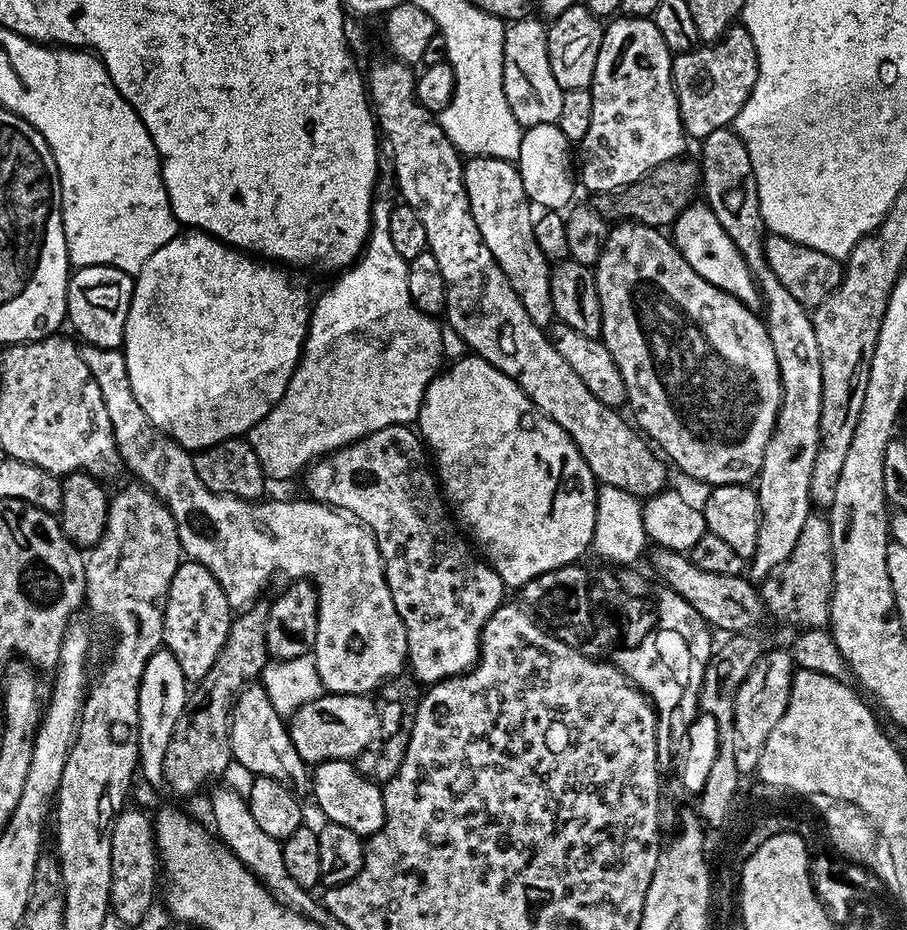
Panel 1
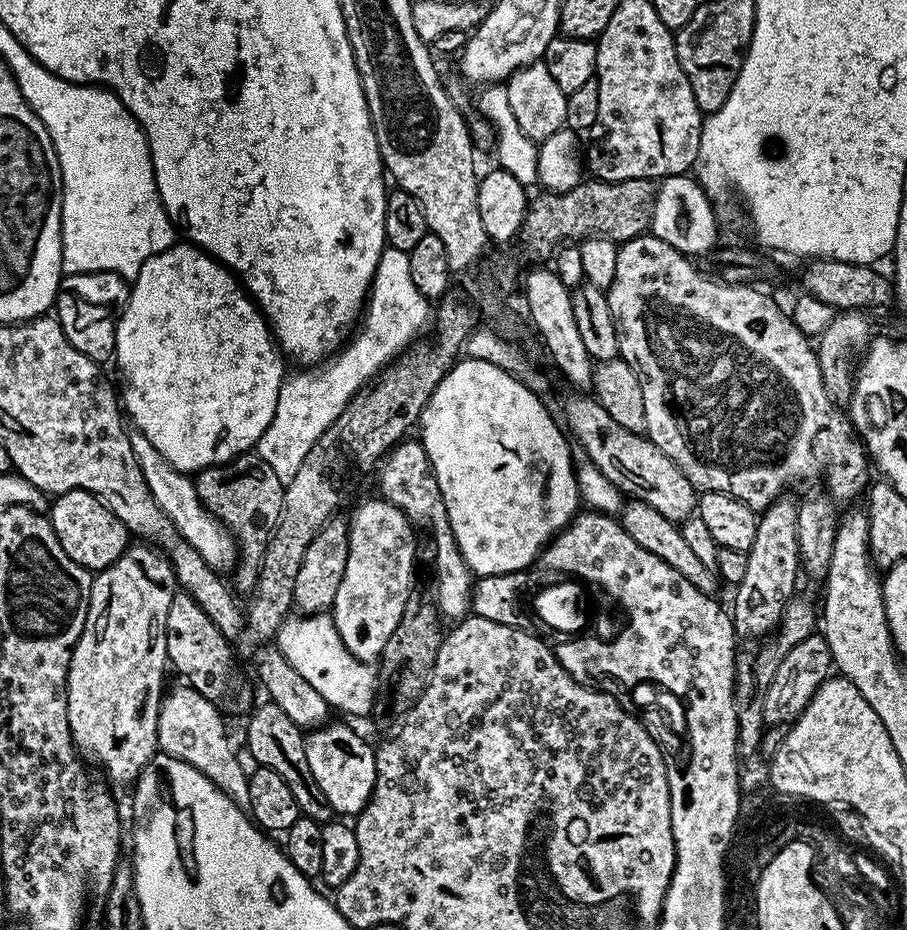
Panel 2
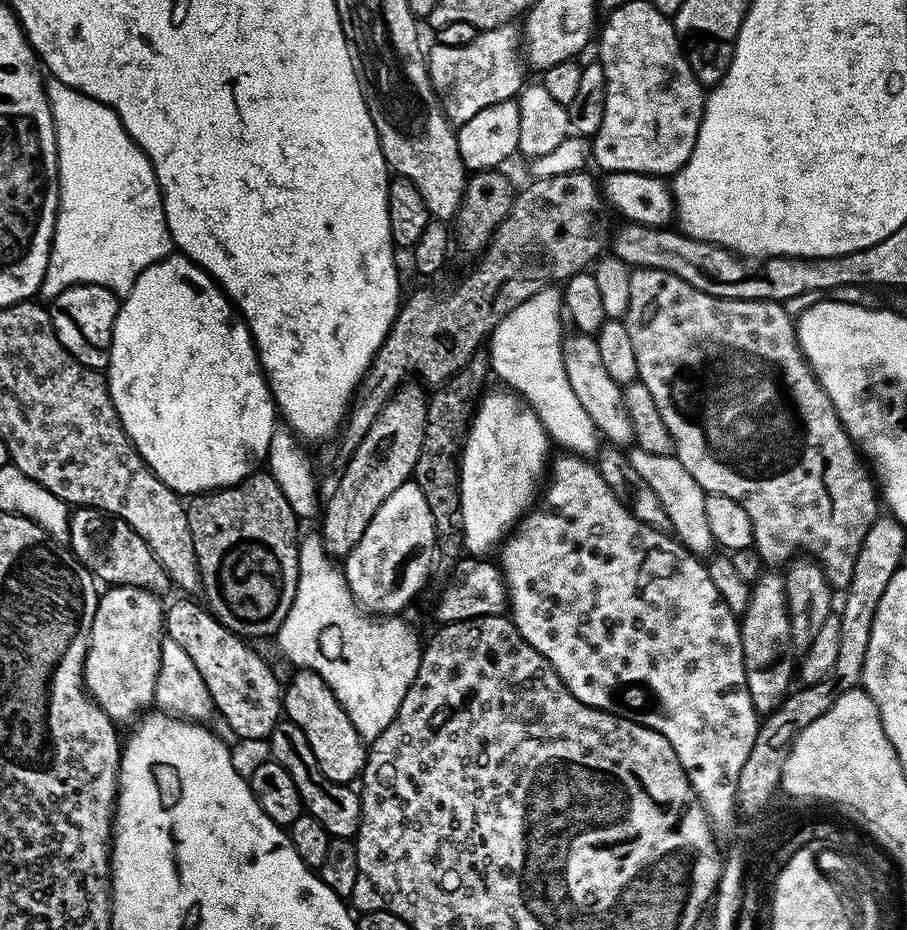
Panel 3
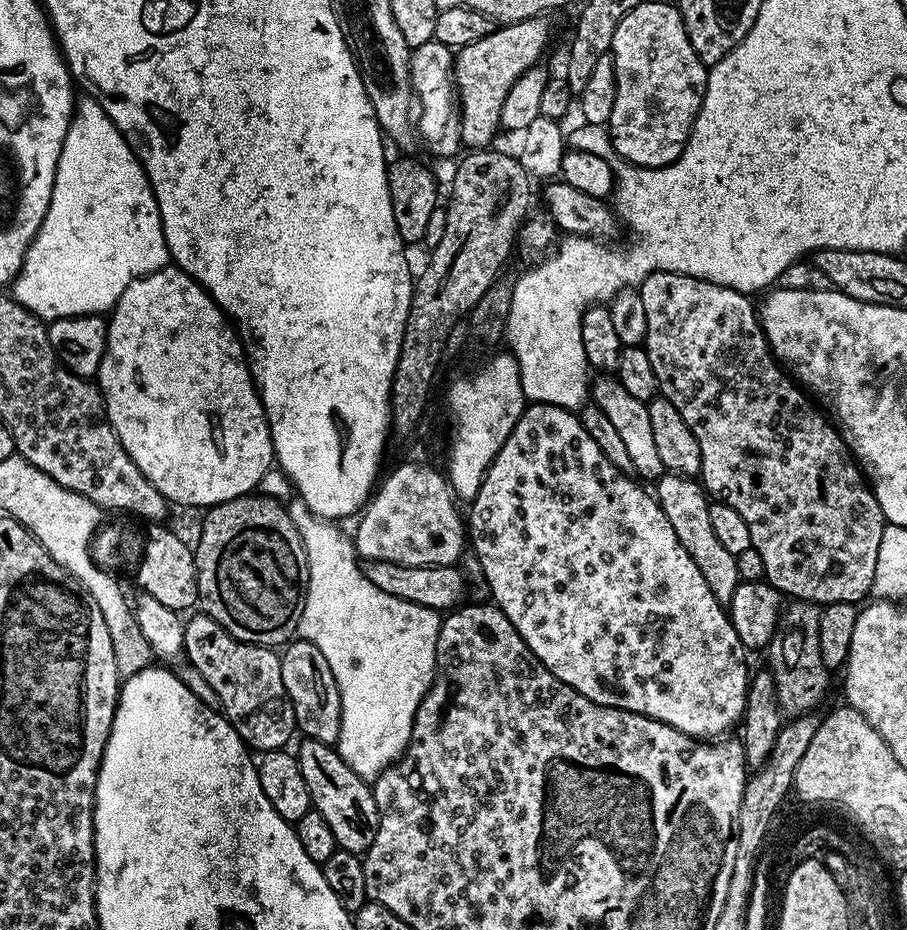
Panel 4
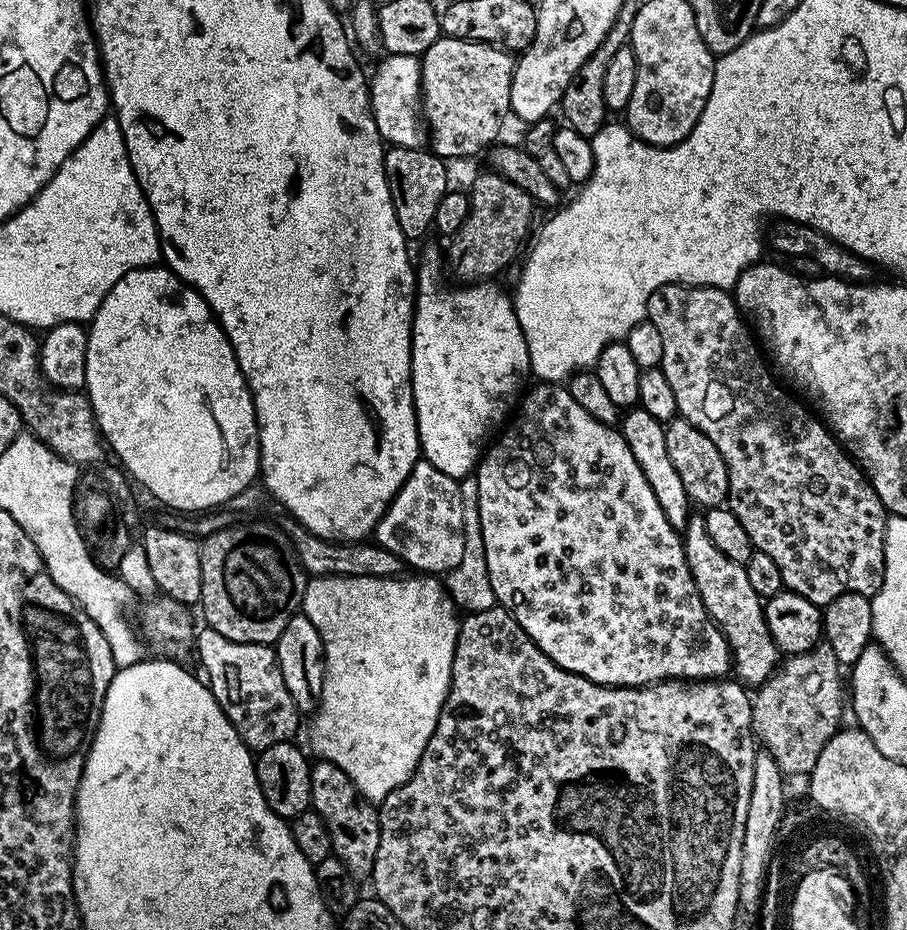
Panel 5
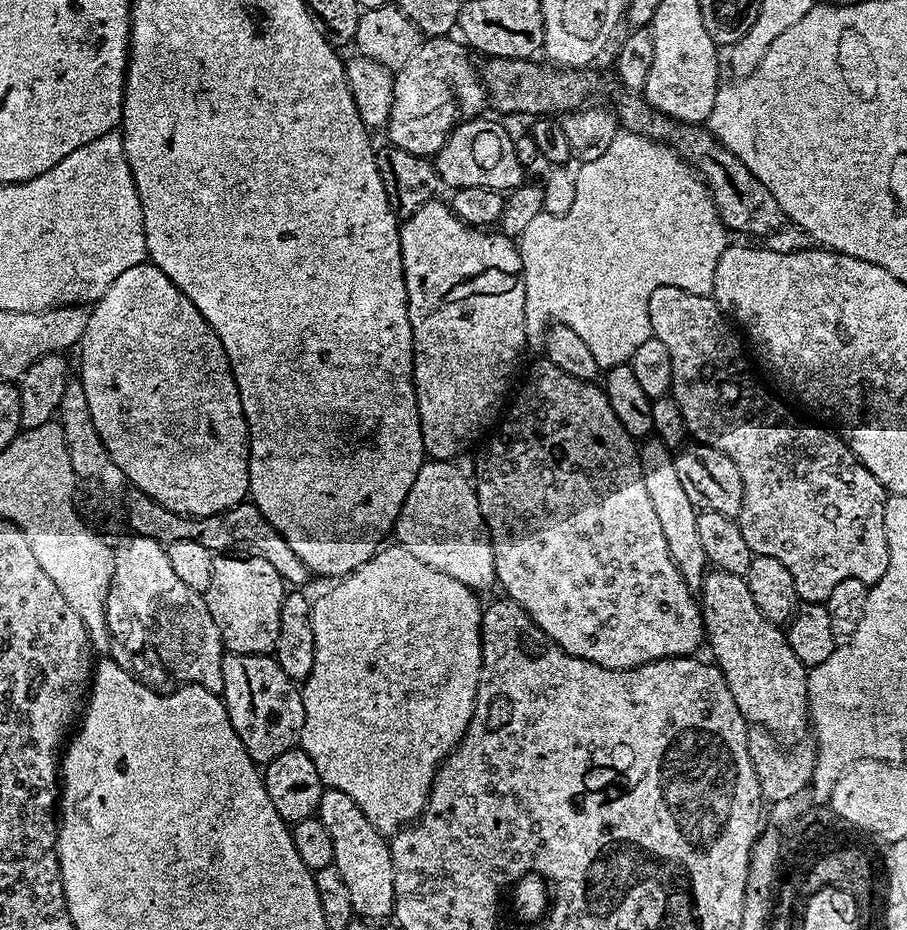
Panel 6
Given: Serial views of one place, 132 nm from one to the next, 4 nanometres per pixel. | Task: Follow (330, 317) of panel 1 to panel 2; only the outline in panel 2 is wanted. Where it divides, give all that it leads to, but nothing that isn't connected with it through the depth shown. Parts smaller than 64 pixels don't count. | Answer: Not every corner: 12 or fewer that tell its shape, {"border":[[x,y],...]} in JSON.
{"border":[[385,247],[362,323],[280,388],[256,447],[290,483],[356,393],[419,341],[430,302]]}

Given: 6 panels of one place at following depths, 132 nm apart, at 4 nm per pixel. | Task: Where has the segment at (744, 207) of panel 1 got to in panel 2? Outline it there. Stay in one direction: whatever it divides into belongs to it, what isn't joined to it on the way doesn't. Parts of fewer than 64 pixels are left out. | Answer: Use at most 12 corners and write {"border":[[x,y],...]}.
{"border":[[796,504],[759,513],[735,585],[744,642],[775,632],[801,575]]}

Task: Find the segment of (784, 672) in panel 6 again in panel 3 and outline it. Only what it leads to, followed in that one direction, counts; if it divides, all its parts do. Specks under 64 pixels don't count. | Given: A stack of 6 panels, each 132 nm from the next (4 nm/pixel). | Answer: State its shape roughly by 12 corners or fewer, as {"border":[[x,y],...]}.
{"border":[[627,453],[693,556],[717,543],[706,493],[675,455]]}

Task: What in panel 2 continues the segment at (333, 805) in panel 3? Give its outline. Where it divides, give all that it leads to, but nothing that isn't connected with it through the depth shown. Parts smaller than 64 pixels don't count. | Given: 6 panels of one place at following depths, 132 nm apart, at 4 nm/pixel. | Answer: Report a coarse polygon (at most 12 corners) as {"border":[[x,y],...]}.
{"border":[[278,706],[251,709],[248,752],[290,786],[301,813],[333,819],[305,733]]}

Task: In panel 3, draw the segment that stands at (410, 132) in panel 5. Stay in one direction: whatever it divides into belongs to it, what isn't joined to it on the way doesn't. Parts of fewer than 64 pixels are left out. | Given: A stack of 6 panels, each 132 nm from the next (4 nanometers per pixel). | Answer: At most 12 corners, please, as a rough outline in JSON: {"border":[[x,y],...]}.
{"border":[[509,22],[466,46],[433,43],[428,77],[454,126],[525,83]]}

